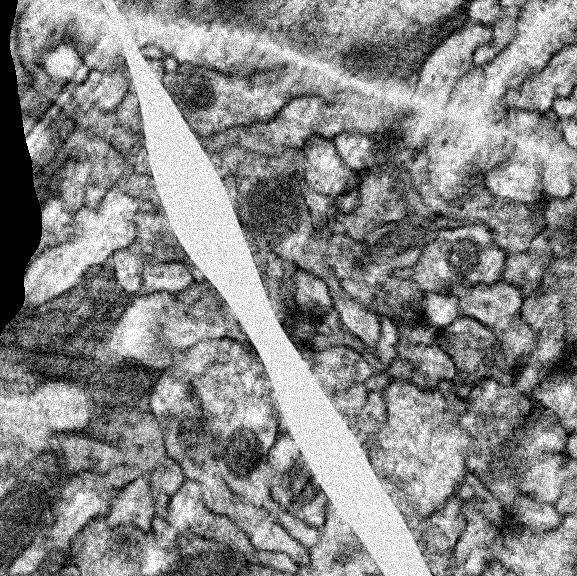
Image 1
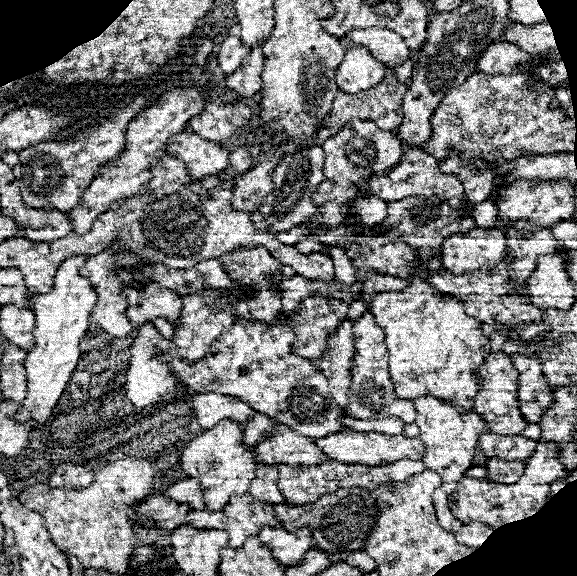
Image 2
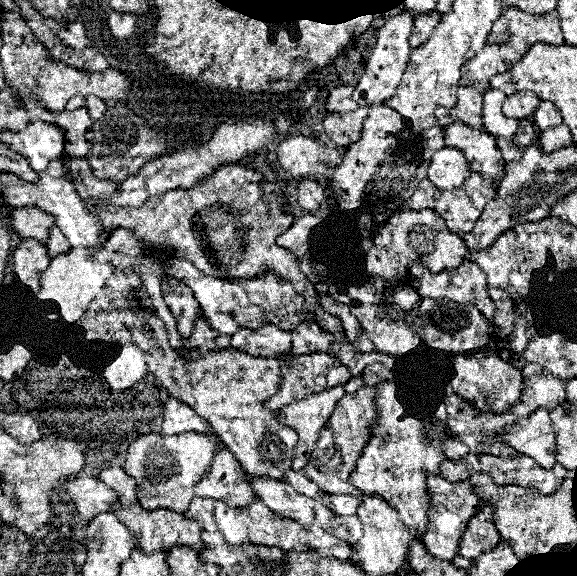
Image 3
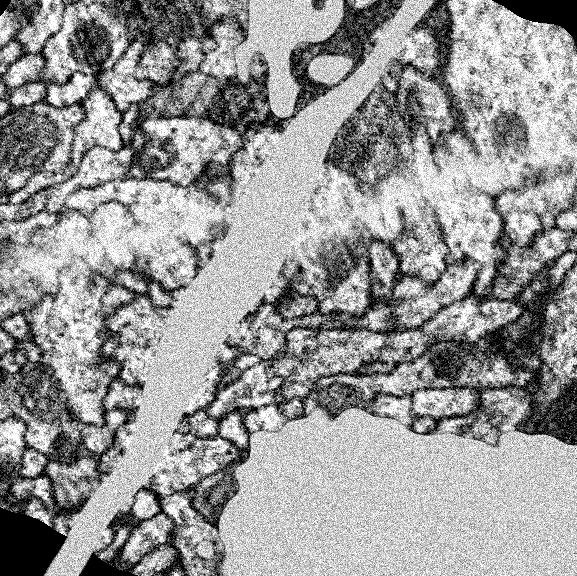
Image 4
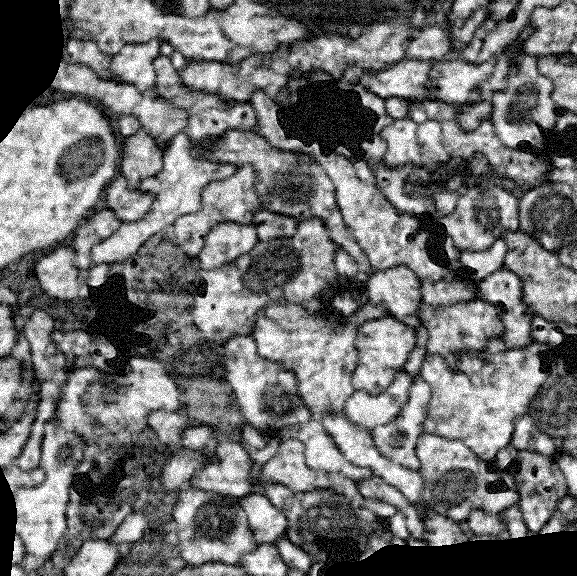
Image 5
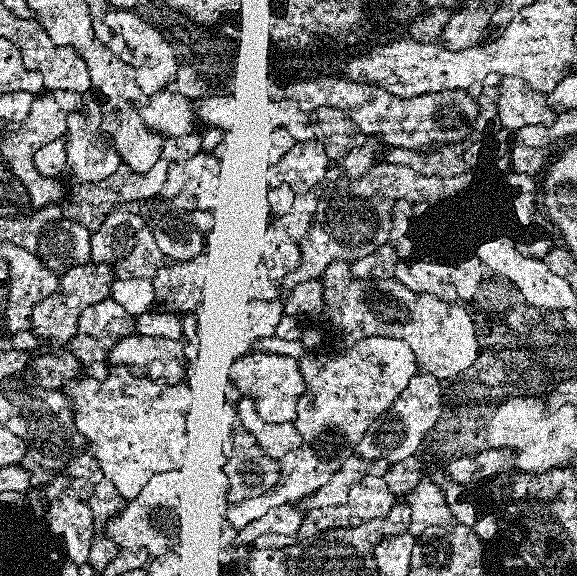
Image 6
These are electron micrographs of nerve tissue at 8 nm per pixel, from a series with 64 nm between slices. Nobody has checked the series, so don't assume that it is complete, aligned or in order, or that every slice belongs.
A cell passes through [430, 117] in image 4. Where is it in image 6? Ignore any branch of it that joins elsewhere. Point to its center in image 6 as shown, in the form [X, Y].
[562, 262]

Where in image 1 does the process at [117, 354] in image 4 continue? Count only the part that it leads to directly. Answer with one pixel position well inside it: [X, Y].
[431, 365]

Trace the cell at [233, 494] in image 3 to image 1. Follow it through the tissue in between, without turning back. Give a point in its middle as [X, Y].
[218, 496]

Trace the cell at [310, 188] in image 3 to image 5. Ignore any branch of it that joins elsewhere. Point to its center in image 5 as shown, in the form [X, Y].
[365, 174]

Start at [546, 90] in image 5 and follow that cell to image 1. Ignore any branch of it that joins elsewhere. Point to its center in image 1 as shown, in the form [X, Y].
[519, 179]

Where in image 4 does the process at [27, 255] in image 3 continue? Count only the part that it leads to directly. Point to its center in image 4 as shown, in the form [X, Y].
[456, 148]

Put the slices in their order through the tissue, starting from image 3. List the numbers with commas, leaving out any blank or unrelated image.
3, 2, 1, 6, 5, 4

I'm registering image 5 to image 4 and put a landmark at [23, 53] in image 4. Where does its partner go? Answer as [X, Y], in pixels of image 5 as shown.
[259, 575]

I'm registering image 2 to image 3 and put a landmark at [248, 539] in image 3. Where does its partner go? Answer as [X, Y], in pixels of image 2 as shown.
[321, 495]

